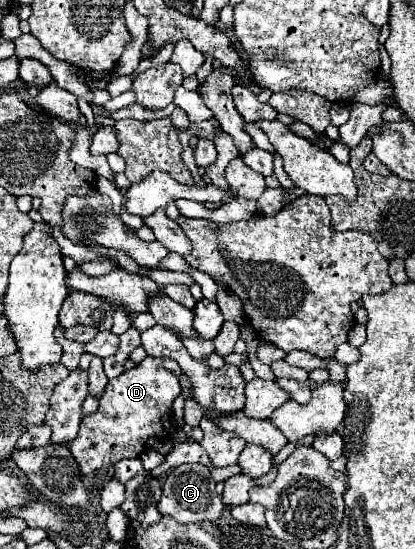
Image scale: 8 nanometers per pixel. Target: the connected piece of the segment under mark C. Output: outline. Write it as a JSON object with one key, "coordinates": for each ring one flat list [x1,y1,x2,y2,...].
{"coordinates":[[186,463,174,467,164,485,162,485,162,499,158,503,162,515,174,517,178,523,202,523,202,521,216,521,224,509,222,497,216,493,216,483,210,477,208,467,198,463]]}

